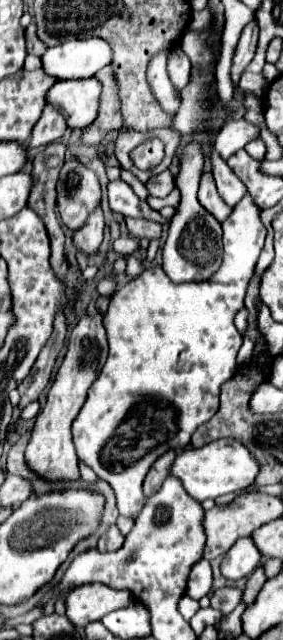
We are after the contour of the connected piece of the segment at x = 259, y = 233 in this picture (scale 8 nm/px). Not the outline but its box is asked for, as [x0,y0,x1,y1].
[73,194,265,518]

